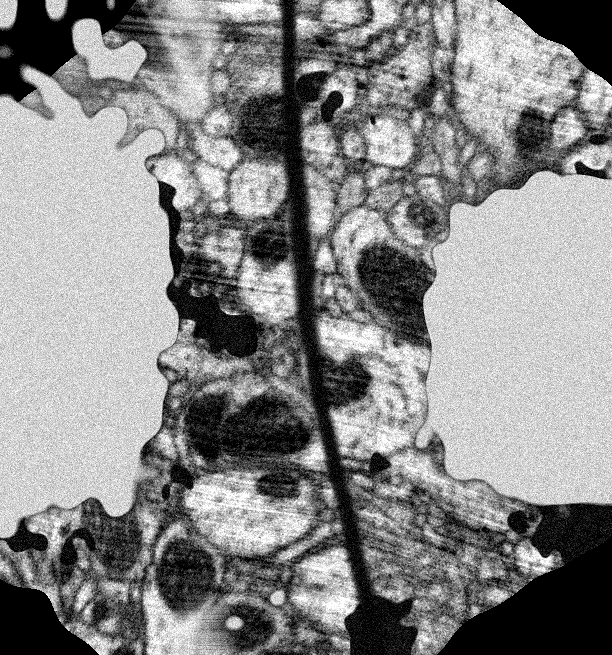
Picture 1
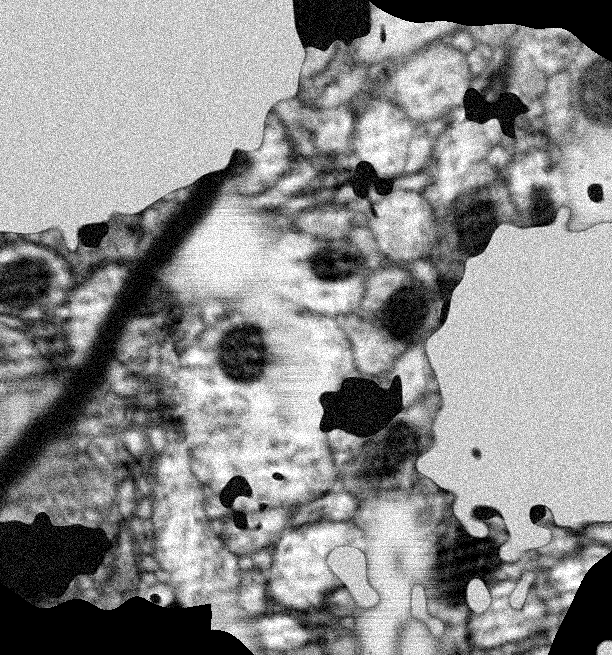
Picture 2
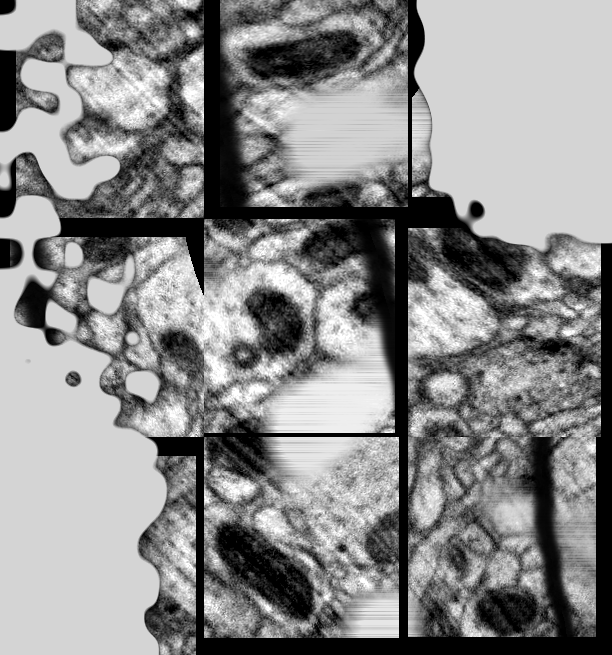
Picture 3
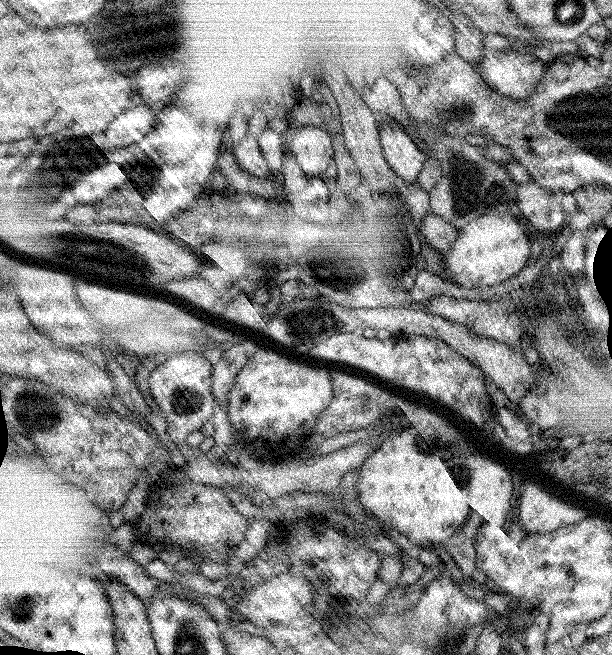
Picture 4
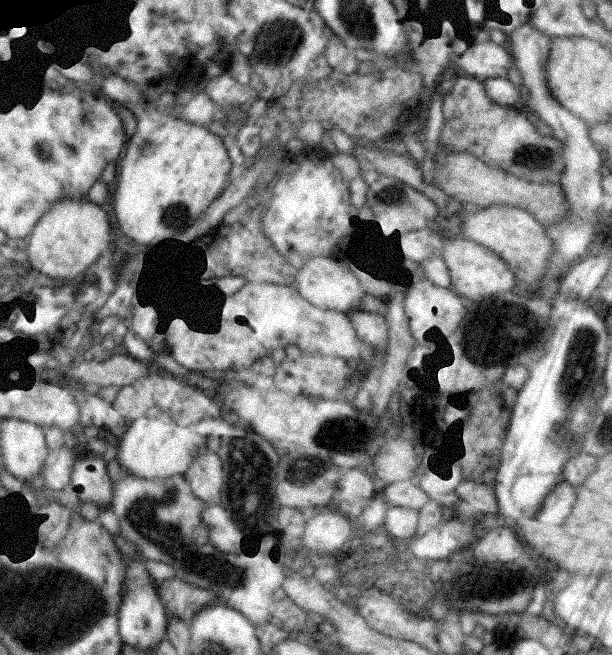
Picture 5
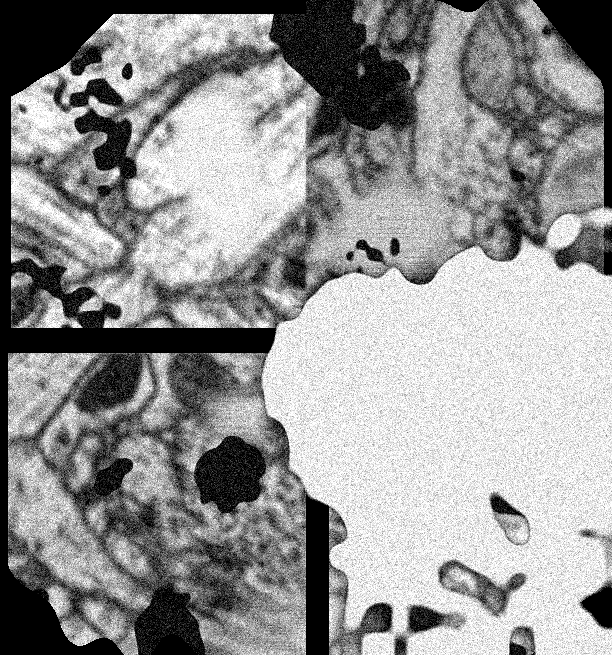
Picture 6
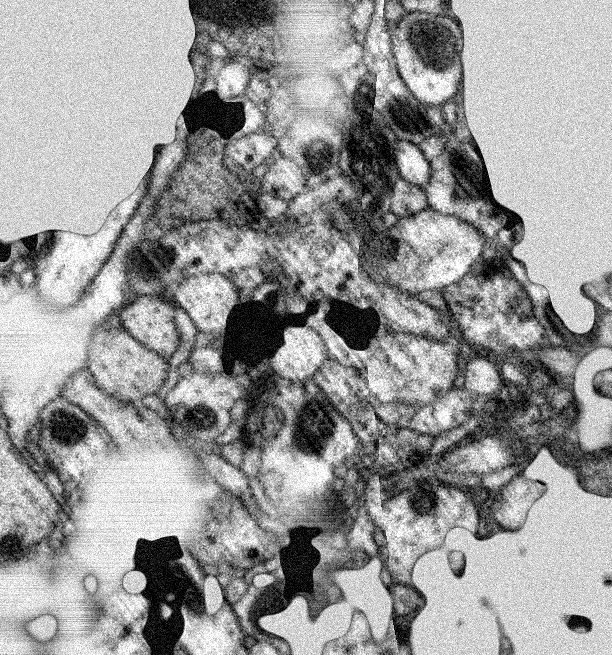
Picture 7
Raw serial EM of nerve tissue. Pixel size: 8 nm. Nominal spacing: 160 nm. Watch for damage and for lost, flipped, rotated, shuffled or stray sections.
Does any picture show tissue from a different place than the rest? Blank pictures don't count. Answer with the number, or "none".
6

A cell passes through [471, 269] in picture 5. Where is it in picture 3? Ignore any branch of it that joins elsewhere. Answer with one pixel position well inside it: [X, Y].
[279, 111]

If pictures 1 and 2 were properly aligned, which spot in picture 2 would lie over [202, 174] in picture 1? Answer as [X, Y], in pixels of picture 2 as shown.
[414, 164]

